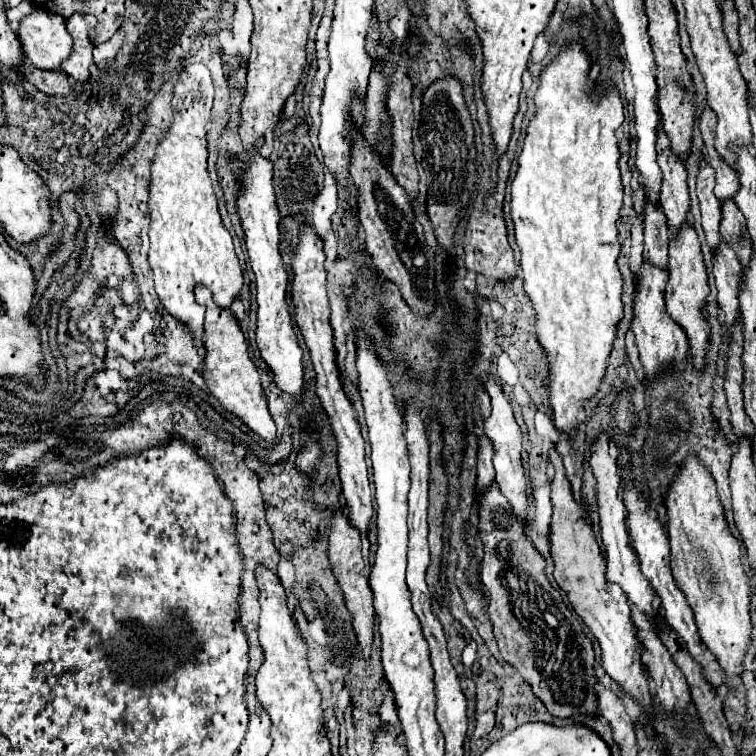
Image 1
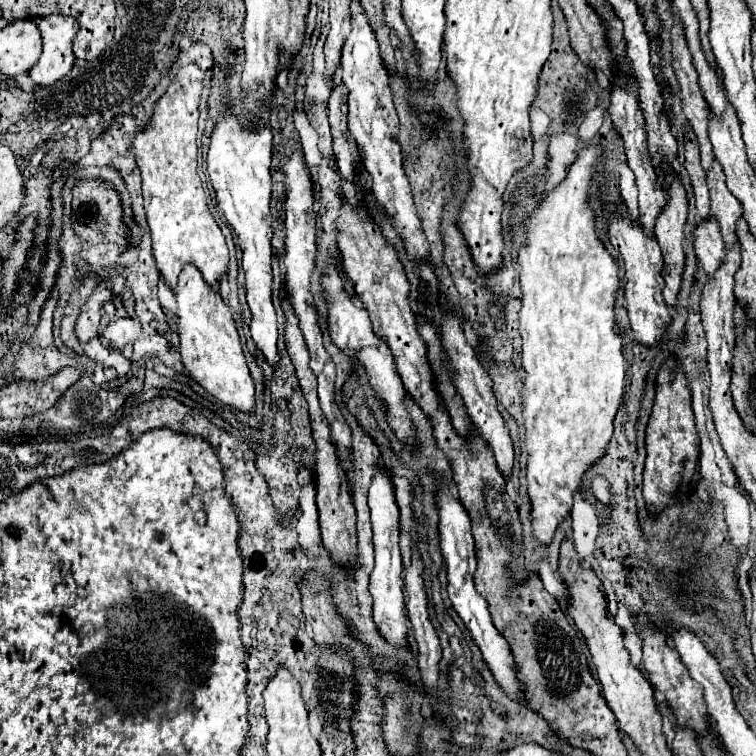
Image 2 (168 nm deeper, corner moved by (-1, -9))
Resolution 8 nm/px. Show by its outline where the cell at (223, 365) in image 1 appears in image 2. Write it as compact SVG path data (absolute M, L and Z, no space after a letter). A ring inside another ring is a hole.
M184 265L174 289L178 303L176 311L176 333L180 337L180 355L188 373L218 401L232 405L240 411L252 411L254 401L254 383L242 353L240 337L230 315L228 305L218 295L216 287L210 287L202 273L192 265Z

